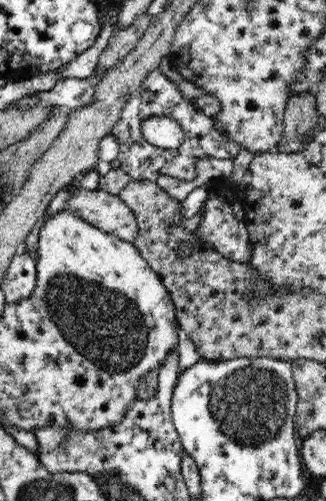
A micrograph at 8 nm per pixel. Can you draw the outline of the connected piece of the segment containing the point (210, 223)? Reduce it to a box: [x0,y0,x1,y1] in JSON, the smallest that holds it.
[193,190,251,264]

